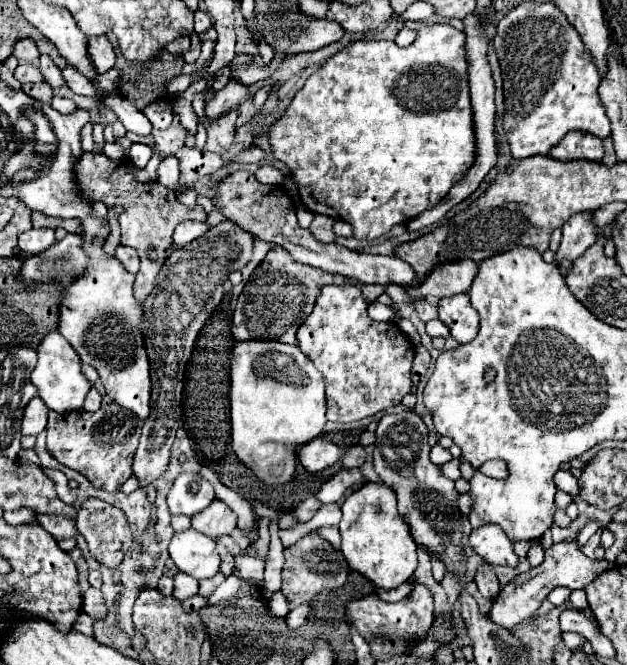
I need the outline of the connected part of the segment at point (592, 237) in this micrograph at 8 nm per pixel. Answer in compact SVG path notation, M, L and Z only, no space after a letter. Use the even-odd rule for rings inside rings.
M592 211L572 215L562 227L562 231L564 231L564 237L556 253L558 265L562 259L568 259L568 261L578 259L596 241L596 225L592 219Z

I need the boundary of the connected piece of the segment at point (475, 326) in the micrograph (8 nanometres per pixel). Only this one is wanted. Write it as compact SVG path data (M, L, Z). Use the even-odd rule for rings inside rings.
M466 293L440 299L438 313L440 313L440 321L448 325L450 335L458 343L468 343L478 335L480 317L476 309L470 305L470 299Z

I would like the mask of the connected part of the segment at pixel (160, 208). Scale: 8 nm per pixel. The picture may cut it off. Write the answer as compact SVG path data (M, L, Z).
M84 153L84 157L80 157L78 161L78 183L80 189L84 193L86 199L90 201L104 201L108 207L112 205L120 205L122 213L118 217L120 221L120 229L122 229L122 243L136 249L138 257L140 257L140 271L136 275L136 283L134 283L134 297L138 301L144 301L152 289L154 289L154 279L160 271L160 265L154 265L154 261L150 261L148 251L150 247L156 251L156 261L164 261L166 259L166 251L172 247L172 233L176 229L176 225L180 221L192 219L192 221L206 221L206 213L200 205L196 205L194 209L188 209L186 205L176 201L176 193L162 187L160 183L138 183L134 181L130 167L134 167L130 161L112 161L106 155L98 155L98 153Z

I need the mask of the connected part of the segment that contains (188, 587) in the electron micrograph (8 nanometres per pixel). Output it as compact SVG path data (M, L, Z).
M178 573L174 577L174 597L178 601L194 597L196 593L198 593L198 581L194 581L194 577L186 577L186 573Z

